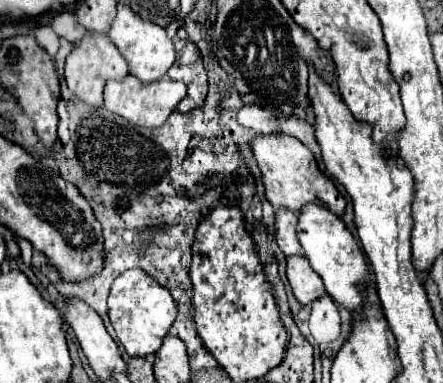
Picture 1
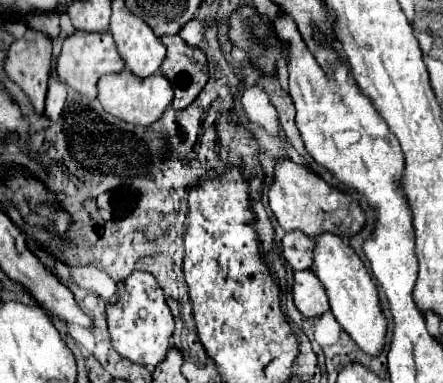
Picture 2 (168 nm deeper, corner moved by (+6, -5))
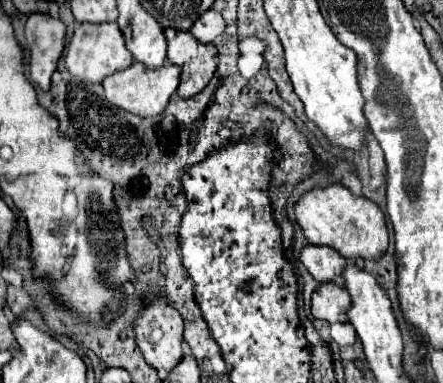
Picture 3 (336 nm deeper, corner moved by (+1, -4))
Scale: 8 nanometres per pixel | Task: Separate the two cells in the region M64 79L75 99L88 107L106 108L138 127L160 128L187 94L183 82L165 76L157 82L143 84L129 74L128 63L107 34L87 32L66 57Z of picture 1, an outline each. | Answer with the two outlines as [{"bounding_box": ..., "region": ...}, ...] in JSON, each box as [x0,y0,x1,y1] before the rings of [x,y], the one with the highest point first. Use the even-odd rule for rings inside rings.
[{"bounding_box":[63,32,129,108],"region":[[[87,32],[65,61],[63,75],[71,94],[93,108],[103,107],[103,90],[110,80],[120,81],[129,73],[128,63],[107,34]]]},{"bounding_box":[103,76,187,128],"region":[[[128,76],[120,81],[110,80],[103,90],[103,108],[113,114],[125,118],[128,123],[138,127],[160,128],[163,126],[170,114],[177,110],[178,104],[187,94],[186,85],[183,82],[172,80],[165,76],[157,82],[143,84],[138,78]]]}]

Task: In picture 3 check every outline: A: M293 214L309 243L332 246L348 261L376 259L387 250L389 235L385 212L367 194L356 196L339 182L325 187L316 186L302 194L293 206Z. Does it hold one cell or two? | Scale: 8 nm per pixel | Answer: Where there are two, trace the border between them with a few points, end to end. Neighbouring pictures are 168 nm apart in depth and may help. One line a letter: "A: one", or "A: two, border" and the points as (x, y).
A: one

